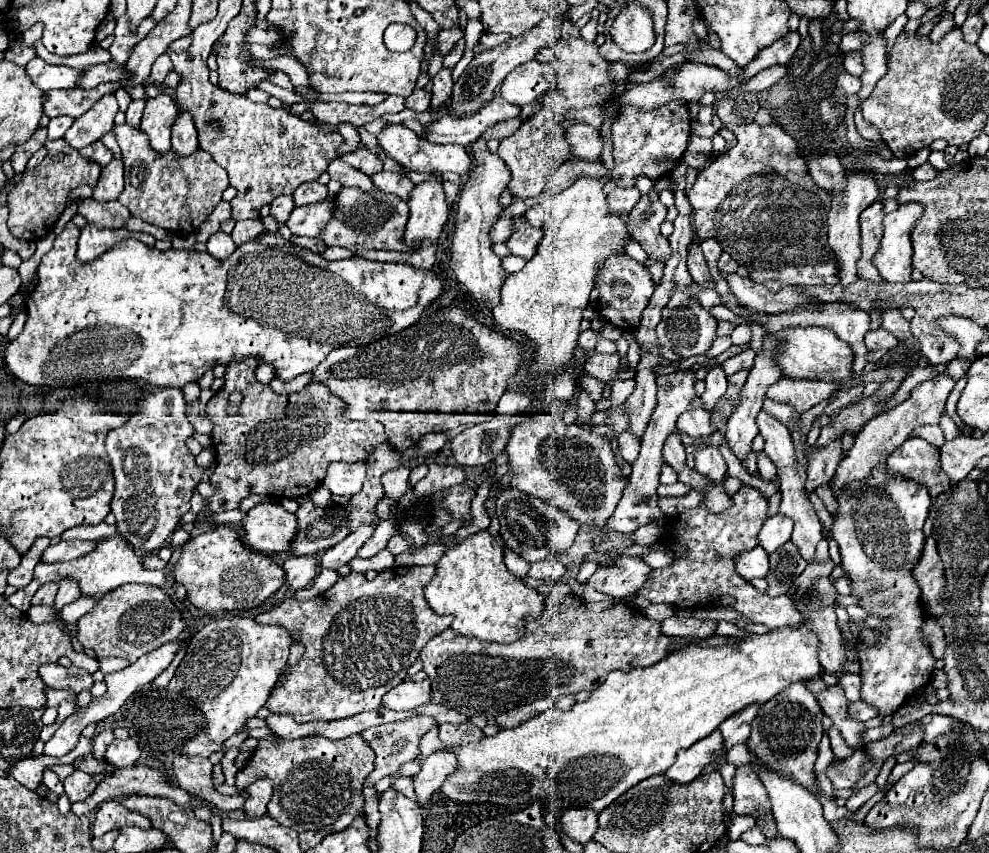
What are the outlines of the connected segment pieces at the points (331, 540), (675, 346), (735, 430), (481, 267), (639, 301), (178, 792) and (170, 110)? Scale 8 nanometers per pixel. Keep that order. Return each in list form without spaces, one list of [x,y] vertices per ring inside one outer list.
[[[304,497],[296,511],[298,533],[290,547],[292,555],[320,555],[334,547],[350,533],[348,515],[340,505],[318,507],[310,497]]]
[[[676,291],[670,297],[670,303],[662,311],[662,321],[656,327],[656,337],[658,337],[660,345],[672,349],[680,357],[689,358],[703,355],[711,348],[713,341],[716,339],[717,327],[718,321],[710,315],[708,309],[704,309],[690,295],[682,293],[682,291]]]
[[[764,337],[764,351],[756,355],[754,365],[752,365],[750,375],[748,375],[748,381],[746,381],[744,387],[742,387],[742,399],[740,399],[738,407],[734,409],[734,413],[732,413],[730,419],[728,419],[726,441],[728,441],[728,445],[730,445],[730,451],[732,451],[740,461],[744,461],[744,457],[752,451],[752,439],[758,435],[756,415],[758,415],[758,411],[762,409],[762,401],[764,401],[764,397],[766,397],[766,389],[768,389],[772,383],[776,383],[776,381],[780,379],[780,369],[778,369],[778,363],[776,363],[774,355],[772,355],[774,347],[778,347],[776,339]]]
[[[478,137],[472,143],[470,155],[474,157],[474,163],[472,163],[468,179],[460,191],[460,199],[456,203],[450,267],[456,275],[456,279],[466,287],[468,295],[480,307],[492,311],[494,307],[500,305],[500,289],[502,289],[508,273],[504,271],[500,259],[492,251],[490,231],[492,231],[492,225],[500,219],[500,215],[504,211],[502,205],[498,203],[498,199],[500,199],[500,193],[510,183],[510,171],[506,171],[506,163],[502,163],[502,159],[498,159],[496,153],[488,151],[484,137]]]
[[[626,253],[612,255],[606,259],[600,275],[596,277],[596,289],[600,291],[600,313],[618,329],[636,329],[642,319],[642,311],[650,303],[652,291],[654,291],[654,281],[650,271],[628,257]]]
[[[142,765],[142,767],[116,769],[114,775],[108,775],[108,779],[104,779],[88,799],[72,803],[72,811],[76,815],[88,815],[88,813],[96,811],[102,801],[120,799],[120,797],[132,795],[132,793],[152,795],[152,797],[154,795],[156,797],[170,797],[174,803],[184,805],[184,807],[198,803],[198,801],[192,801],[190,793],[172,785],[162,771]]]
[[[160,93],[154,99],[148,99],[140,129],[148,133],[150,145],[158,153],[166,153],[170,149],[170,129],[176,121],[178,113],[180,113],[180,109],[178,109],[176,101],[166,93]]]

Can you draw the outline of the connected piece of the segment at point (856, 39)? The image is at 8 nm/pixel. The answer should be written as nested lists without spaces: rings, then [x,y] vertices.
[[[856,31],[842,36],[840,49],[842,49],[844,53],[850,50],[860,50],[860,45],[865,45],[866,43],[868,43],[868,35],[864,32],[862,34],[862,32]]]

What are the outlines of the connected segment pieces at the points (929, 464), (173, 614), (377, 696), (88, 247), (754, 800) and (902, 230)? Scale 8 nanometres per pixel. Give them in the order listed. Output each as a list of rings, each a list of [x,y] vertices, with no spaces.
[[[910,437],[898,447],[898,451],[890,455],[886,469],[892,477],[896,475],[924,485],[932,499],[956,487],[956,483],[938,471],[938,449],[920,437]]]
[[[122,585],[106,595],[102,595],[92,611],[88,611],[78,621],[78,641],[82,647],[96,651],[96,657],[122,657],[136,661],[148,651],[174,641],[184,629],[178,607],[172,599],[154,585]]]
[[[434,565],[424,567],[392,567],[378,573],[374,581],[368,581],[364,573],[350,573],[348,577],[338,577],[338,581],[322,595],[310,601],[298,601],[294,597],[286,599],[280,607],[258,615],[258,623],[284,627],[292,641],[304,645],[302,659],[292,665],[286,673],[282,687],[274,687],[266,709],[272,713],[288,713],[296,723],[306,723],[314,719],[344,719],[364,711],[374,711],[382,707],[382,697],[406,679],[408,667],[418,659],[420,649],[438,633],[446,631],[452,617],[440,617],[430,611],[430,605],[422,597],[426,581],[434,577]]]
[[[88,223],[82,229],[82,235],[78,239],[78,259],[80,261],[94,261],[102,253],[106,253],[110,247],[114,247],[118,241],[128,239],[128,237],[136,237],[151,247],[156,243],[156,239],[148,233],[132,233],[128,229],[102,229],[102,227]]]
[[[748,765],[736,767],[734,779],[734,813],[736,815],[760,815],[762,811],[770,811],[770,801],[766,799],[766,789],[758,783],[758,775]]]
[[[902,203],[896,211],[884,215],[882,245],[874,257],[884,281],[908,283],[912,275],[912,241],[910,233],[916,221],[922,217],[924,207],[920,203]]]

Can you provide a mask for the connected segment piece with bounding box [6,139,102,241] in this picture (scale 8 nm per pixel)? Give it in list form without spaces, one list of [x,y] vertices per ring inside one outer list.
[[[64,139],[46,141],[46,149],[48,149],[48,155],[44,157],[44,161],[38,163],[34,169],[28,169],[22,175],[20,183],[16,183],[16,187],[8,193],[8,199],[6,199],[10,209],[8,229],[14,237],[24,241],[38,241],[46,233],[50,233],[50,229],[54,227],[54,223],[58,221],[58,217],[66,207],[68,193],[78,185],[94,187],[102,171],[100,165],[80,157],[80,153],[74,151]]]

